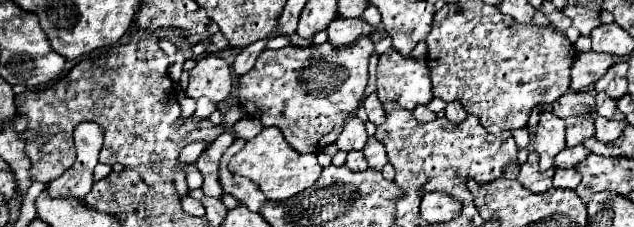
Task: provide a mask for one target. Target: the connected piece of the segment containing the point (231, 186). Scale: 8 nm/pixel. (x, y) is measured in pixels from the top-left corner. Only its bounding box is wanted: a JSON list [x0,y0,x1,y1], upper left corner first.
[220,137,268,211]

